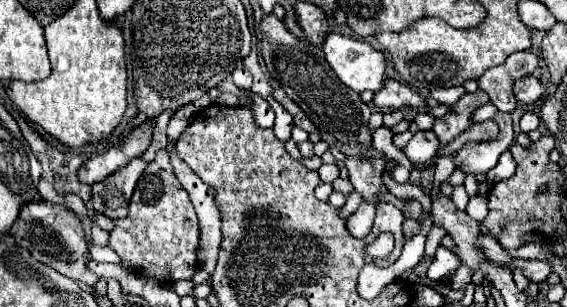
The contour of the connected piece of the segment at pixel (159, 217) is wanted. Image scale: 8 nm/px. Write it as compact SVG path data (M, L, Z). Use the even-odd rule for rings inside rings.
M159 150L155 160L145 168L131 196L129 214L113 220L113 224L115 228L109 232L109 246L121 260L133 266L135 274L163 282L191 280L197 270L195 250L199 244L199 222L189 194L179 184L165 150Z

